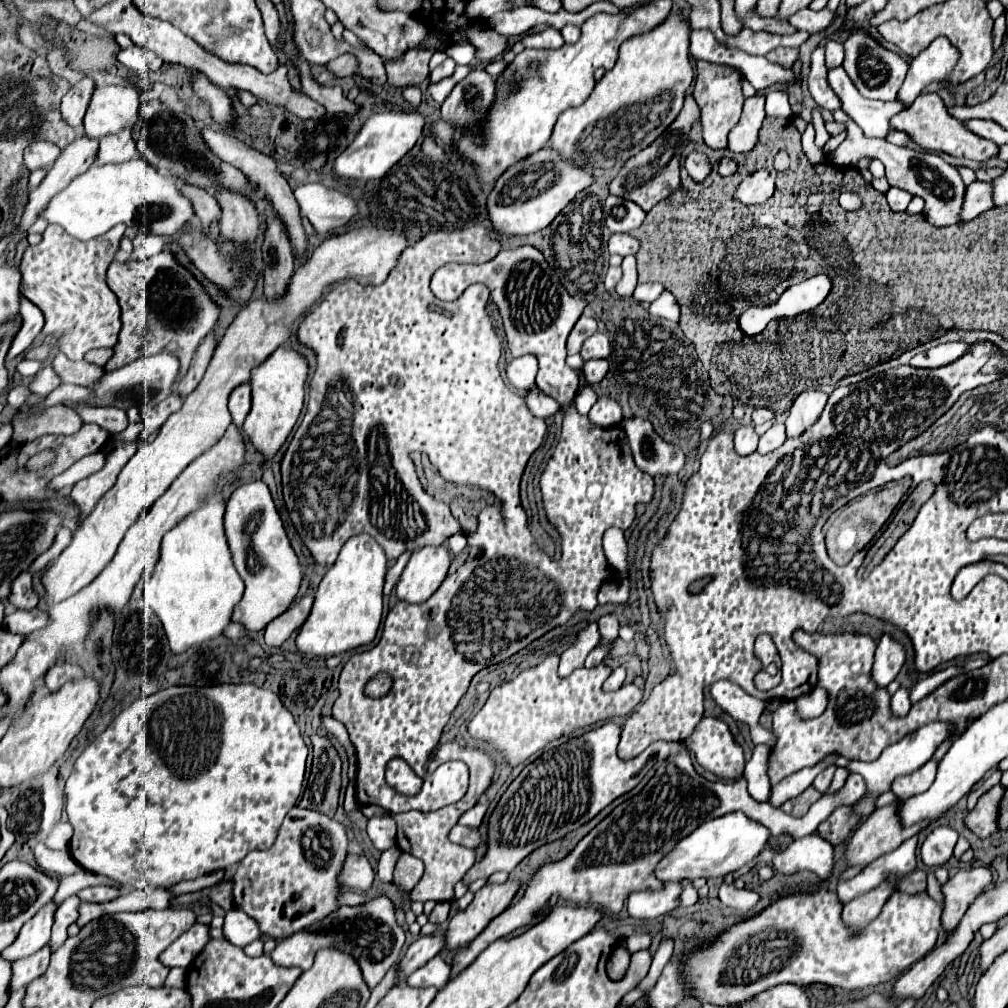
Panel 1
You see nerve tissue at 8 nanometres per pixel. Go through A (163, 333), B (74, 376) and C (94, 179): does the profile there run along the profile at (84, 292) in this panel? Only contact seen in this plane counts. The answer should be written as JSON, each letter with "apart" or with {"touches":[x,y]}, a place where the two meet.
{"A":{"touches":[117,303]},"B":{"touches":[69,357]},"C":{"touches":[85,240]}}

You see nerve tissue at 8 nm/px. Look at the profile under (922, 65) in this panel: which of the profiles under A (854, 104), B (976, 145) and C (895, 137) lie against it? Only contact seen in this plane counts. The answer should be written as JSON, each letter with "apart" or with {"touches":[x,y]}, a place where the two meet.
{"A":{"touches":[900,103]},"B":{"touches":[913,100]},"C":"apart"}

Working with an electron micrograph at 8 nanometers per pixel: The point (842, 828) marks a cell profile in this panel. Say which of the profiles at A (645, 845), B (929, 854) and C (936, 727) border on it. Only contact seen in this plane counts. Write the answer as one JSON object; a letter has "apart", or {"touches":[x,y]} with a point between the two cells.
{"A":{"touches":[830,814]},"B":"apart","C":{"touches":[857,813]}}

